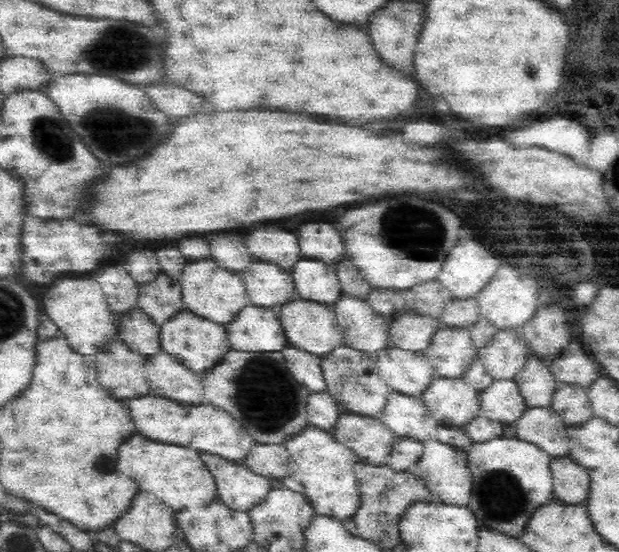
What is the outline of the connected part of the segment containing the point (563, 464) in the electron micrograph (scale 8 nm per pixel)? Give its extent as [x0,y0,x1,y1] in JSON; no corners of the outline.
[551,456,591,505]

